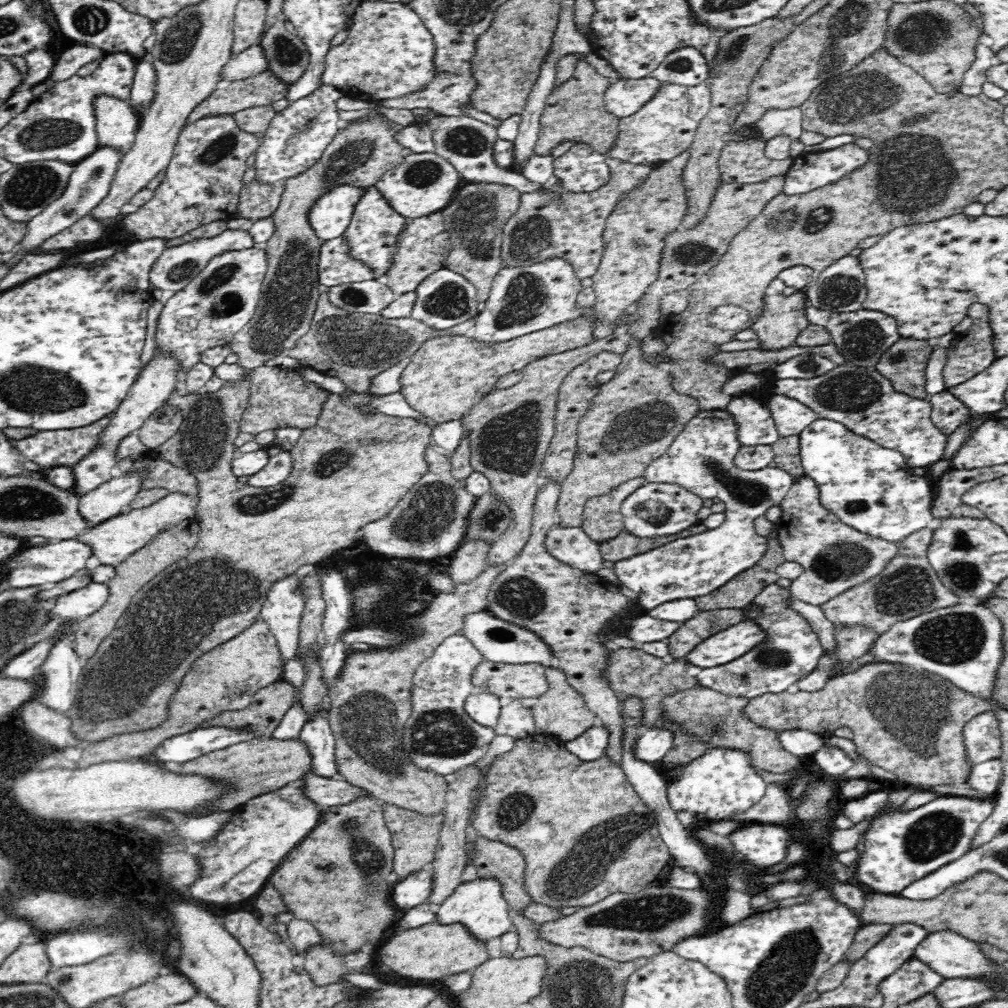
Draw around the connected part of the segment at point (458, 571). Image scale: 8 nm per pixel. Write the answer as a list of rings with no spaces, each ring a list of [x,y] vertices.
[[[480,539],[464,543],[451,556],[451,562],[446,566],[446,573],[455,583],[467,583],[484,572],[488,550],[492,544]]]

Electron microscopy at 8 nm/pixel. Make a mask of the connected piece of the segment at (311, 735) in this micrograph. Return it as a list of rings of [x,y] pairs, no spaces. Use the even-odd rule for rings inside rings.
[[[326,708],[308,719],[300,731],[299,738],[306,743],[310,751],[311,772],[334,779],[338,774],[335,755],[336,739],[328,722],[328,714],[329,710]]]

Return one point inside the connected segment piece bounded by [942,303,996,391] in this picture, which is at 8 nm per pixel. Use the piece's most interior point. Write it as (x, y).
(972, 352)

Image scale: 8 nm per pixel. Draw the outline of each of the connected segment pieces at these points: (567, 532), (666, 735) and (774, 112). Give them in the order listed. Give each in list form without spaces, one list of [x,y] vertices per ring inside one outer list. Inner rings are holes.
[[[557,523],[548,530],[544,545],[554,558],[580,571],[595,573],[603,567],[599,543],[594,542],[583,527],[566,528]]]
[[[666,727],[642,728],[642,736],[634,744],[636,759],[657,765],[674,744],[674,733]]]
[[[798,107],[789,109],[768,109],[764,118],[756,122],[757,140],[766,142],[768,139],[785,134],[793,141],[800,138],[802,134],[802,112]]]

